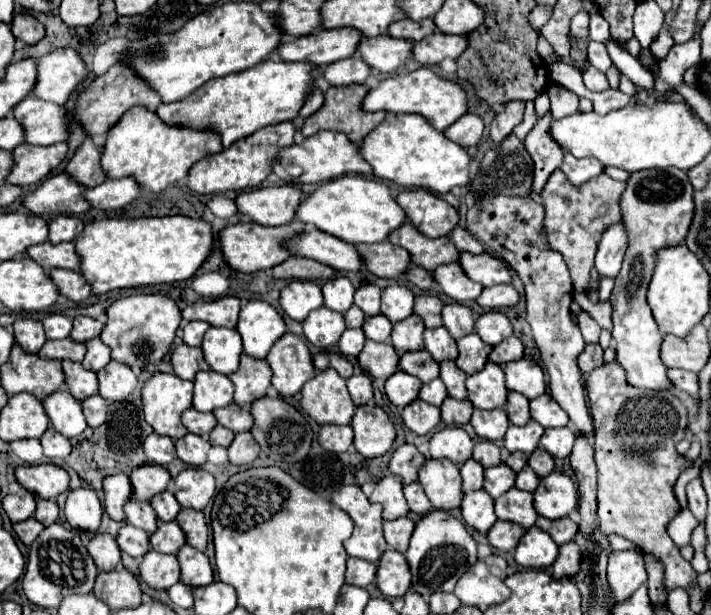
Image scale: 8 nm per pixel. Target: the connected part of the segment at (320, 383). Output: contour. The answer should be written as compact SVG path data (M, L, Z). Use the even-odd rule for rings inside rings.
M337 370L317 372L301 390L301 408L317 424L349 424L355 404Z

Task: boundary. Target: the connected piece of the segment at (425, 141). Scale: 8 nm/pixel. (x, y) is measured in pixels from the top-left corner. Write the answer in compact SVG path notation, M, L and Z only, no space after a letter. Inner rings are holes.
M389 114L363 140L361 156L373 166L375 176L393 180L405 188L425 188L435 194L445 194L471 180L469 152L443 136L443 132L437 132L421 114Z

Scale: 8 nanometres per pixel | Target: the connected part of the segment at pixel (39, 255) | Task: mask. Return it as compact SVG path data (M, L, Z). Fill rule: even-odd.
M43 242L43 244L31 246L27 254L43 268L77 270L81 264L81 256L77 256L77 250L75 250L75 242L61 242L61 244Z

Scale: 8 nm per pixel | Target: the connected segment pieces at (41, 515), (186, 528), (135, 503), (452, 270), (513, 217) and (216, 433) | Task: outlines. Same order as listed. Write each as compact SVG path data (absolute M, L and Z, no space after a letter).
M37 500L37 510L35 510L35 518L43 524L43 526L51 526L57 520L59 508L53 500Z
M183 508L177 514L177 520L175 522L187 534L187 544L193 546L199 552L205 552L205 548L207 548L207 524L205 524L203 512L201 510Z
M129 500L125 504L125 514L127 514L127 522L137 526L137 528L143 528L147 534L153 534L155 532L155 522L157 522L157 516L155 516L155 510L151 508L149 502L139 502L139 500Z
M445 264L433 272L435 282L441 286L441 290L451 296L455 302L467 302L475 300L481 292L483 286L477 282L471 282L465 272L461 272L459 264Z
M495 196L493 200L479 200L467 212L467 228L469 232L481 240L489 252L503 258L511 264L511 268L519 274L525 284L525 300L527 300L527 322L533 328L533 338L541 352L541 362L549 374L549 390L551 396L559 402L559 406L569 414L571 424L577 432L585 436L593 436L593 420L589 418L581 370L577 360L585 350L585 340L581 336L579 324L571 318L571 296L573 286L569 278L567 264L559 252L547 248L545 244L545 212L543 204L537 204L529 196Z
M217 424L217 426L213 428L213 432L209 434L209 442L211 442L213 446L225 446L225 448L227 448L227 446L231 444L233 436L235 436L235 434L233 434L231 430L227 430L227 428L223 428L223 426Z

